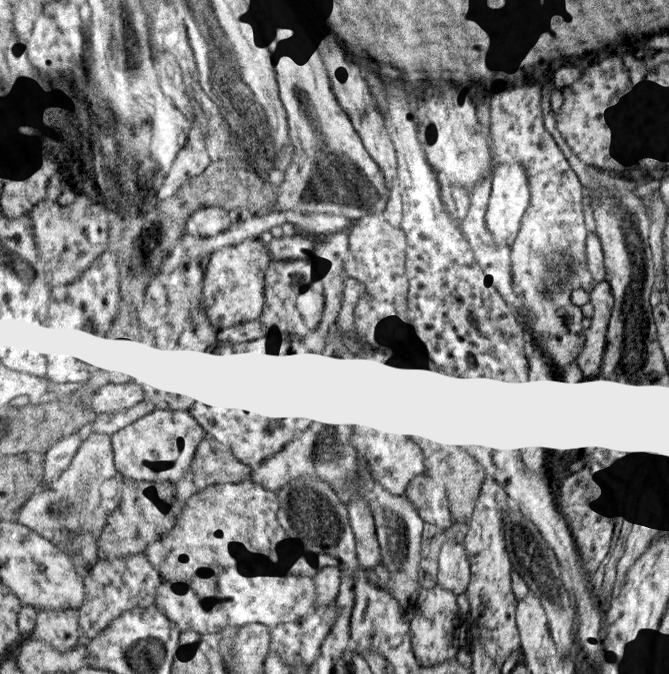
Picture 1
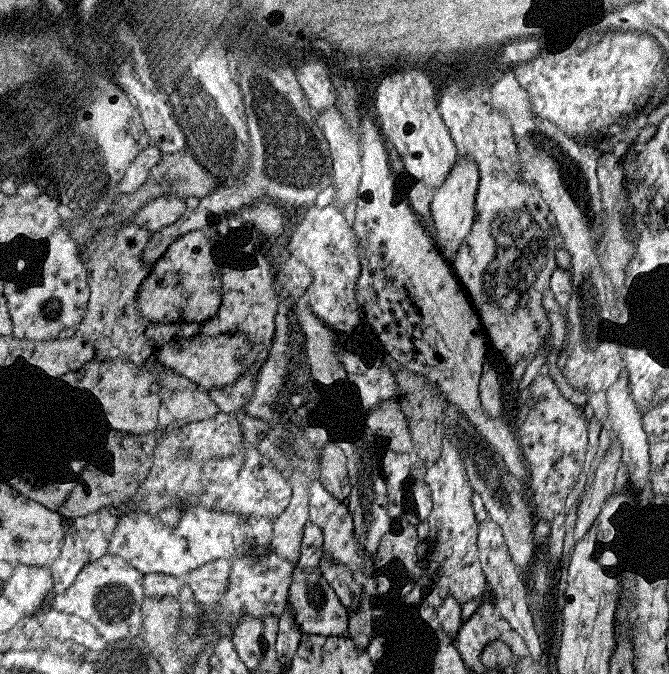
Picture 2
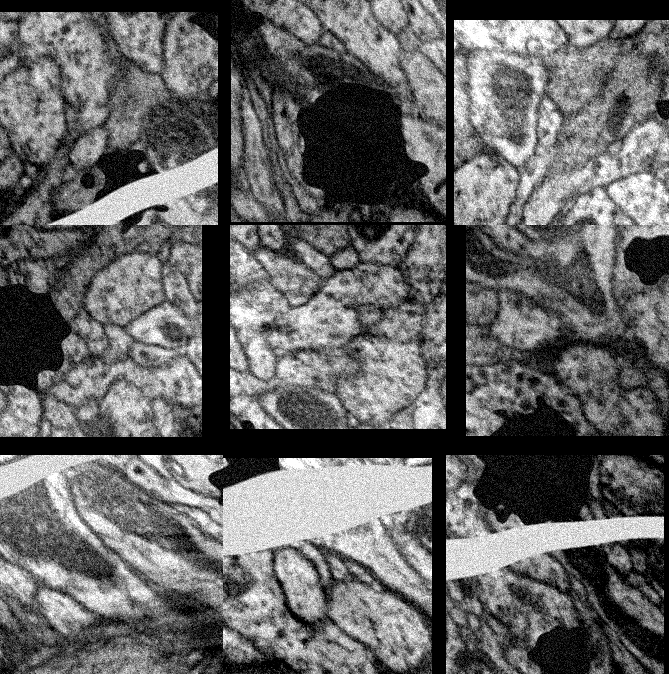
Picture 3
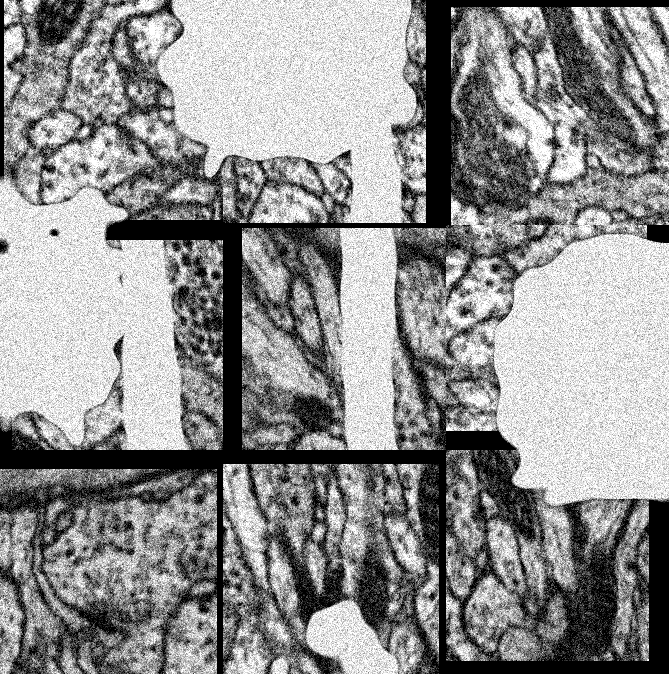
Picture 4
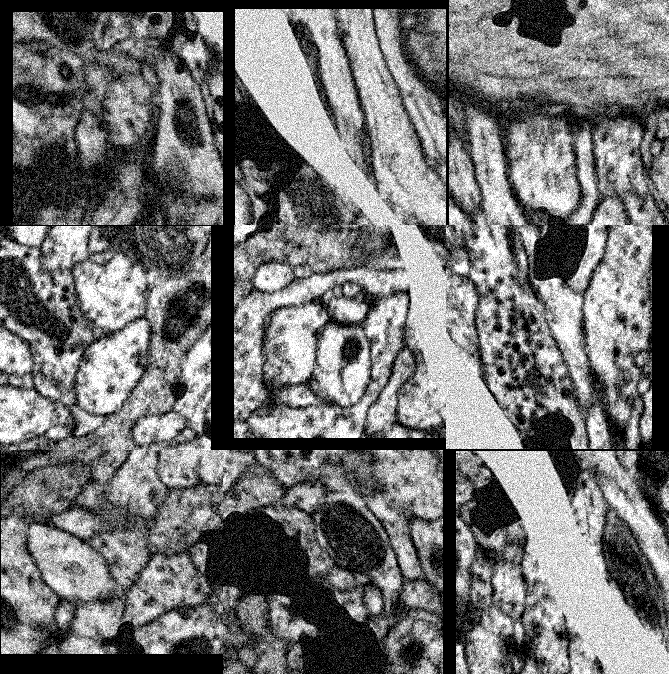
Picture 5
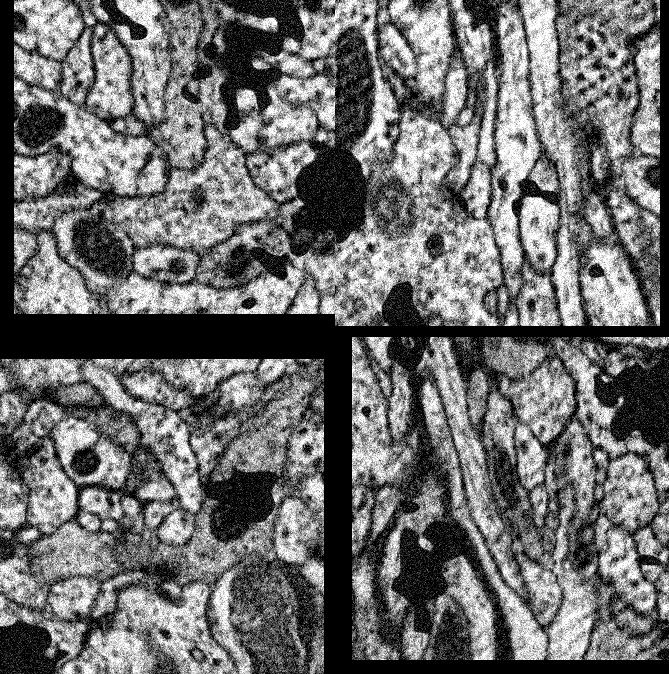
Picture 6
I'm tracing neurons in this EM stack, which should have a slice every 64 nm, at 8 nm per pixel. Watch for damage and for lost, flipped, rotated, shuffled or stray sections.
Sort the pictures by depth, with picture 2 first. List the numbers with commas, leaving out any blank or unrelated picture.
2, 3, 1, 5, 4, 6

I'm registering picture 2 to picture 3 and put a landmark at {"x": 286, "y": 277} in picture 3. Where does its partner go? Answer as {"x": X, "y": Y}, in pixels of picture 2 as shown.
{"x": 224, "y": 596}

